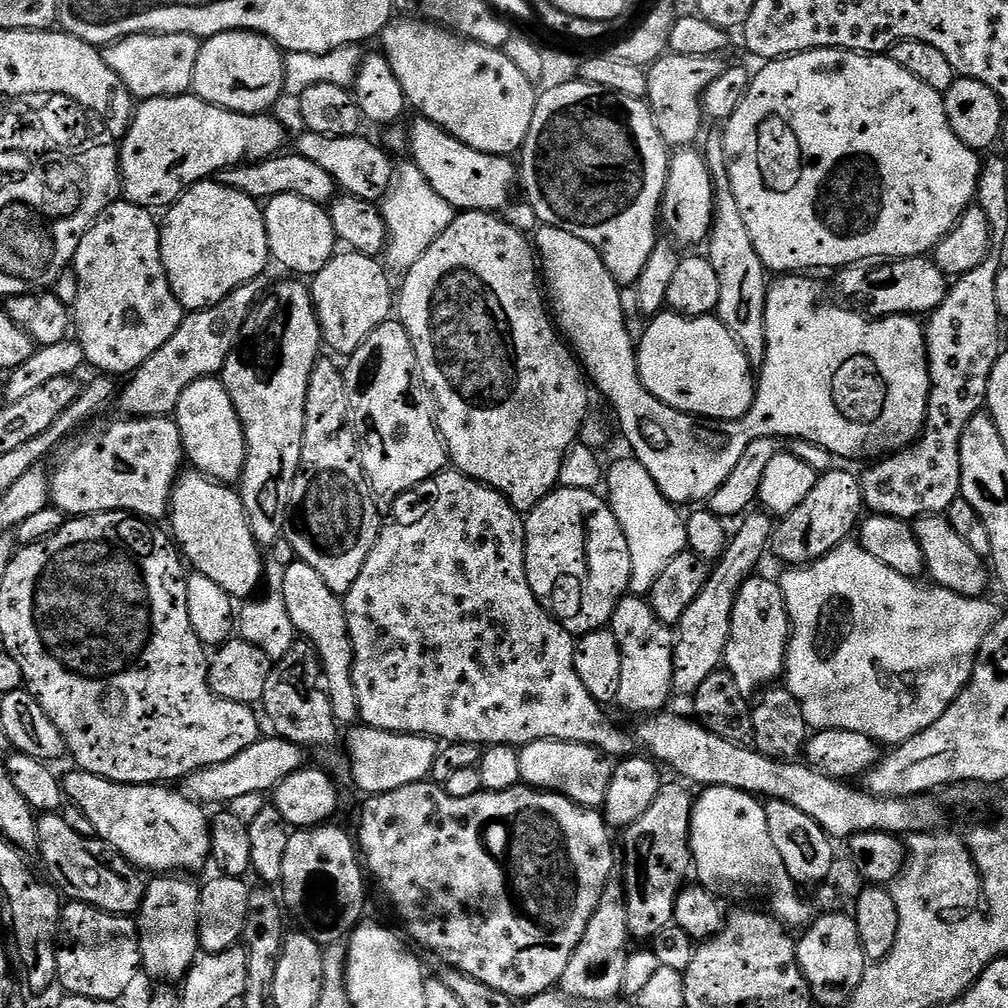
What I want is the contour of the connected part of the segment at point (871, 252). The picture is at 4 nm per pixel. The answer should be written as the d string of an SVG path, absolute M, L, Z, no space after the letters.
M819 48L813 52L800 52L796 56L785 56L782 60L767 61L761 68L764 69L757 76L755 73L751 77L748 89L738 106L738 110L734 110L732 117L723 125L722 135L724 137L726 158L728 159L730 186L734 190L734 198L738 198L738 210L742 210L742 222L746 222L746 230L750 230L750 242L754 242L754 250L758 250L758 258L762 258L764 267L769 273L804 274L812 270L808 268L839 270L848 267L850 264L887 262L889 260L905 260L911 256L928 256L929 253L936 249L938 242L942 242L942 238L946 238L946 234L950 234L950 230L954 230L954 226L962 218L964 211L973 207L978 182L980 181L980 165L982 163L981 157L976 157L979 156L977 149L966 146L966 142L962 142L962 138L958 138L958 134L954 134L954 130L950 126L950 118L946 118L946 106L941 92L930 90L930 86L926 86L926 82L918 82L918 78L914 78L914 74L908 73L907 70L902 70L902 66L898 66L898 62L894 62L891 55L845 52L843 48Z

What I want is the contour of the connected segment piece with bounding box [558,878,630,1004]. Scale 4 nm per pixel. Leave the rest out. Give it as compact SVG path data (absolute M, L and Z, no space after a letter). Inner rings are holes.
M613 878L602 890L602 898L582 936L582 942L571 955L570 963L563 971L558 985L565 996L587 1004L587 1002L608 1002L623 991L623 971L630 951L628 911L624 905L624 886ZM629 944L629 945L628 945Z

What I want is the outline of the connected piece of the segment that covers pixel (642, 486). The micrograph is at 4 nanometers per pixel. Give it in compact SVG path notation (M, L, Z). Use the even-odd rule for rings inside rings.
M634 458L627 459L607 465L606 499L614 518L618 518L618 526L622 526L622 534L626 534L626 546L630 546L632 577L628 592L633 596L647 597L654 582L658 582L658 574L662 574L662 570L666 570L666 566L670 566L670 562L687 549L686 520L681 509L668 501L662 490L658 490L654 478L650 478L650 470Z

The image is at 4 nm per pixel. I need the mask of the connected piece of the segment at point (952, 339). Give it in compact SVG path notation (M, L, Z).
M990 254L970 274L955 277L946 298L927 317L924 341L928 343L930 394L924 429L911 446L869 463L872 465L859 473L864 507L869 513L915 522L921 516L947 513L947 508L961 499L962 430L985 407L990 374L1002 351L1002 317L994 299L994 282L1001 267L1002 261Z

